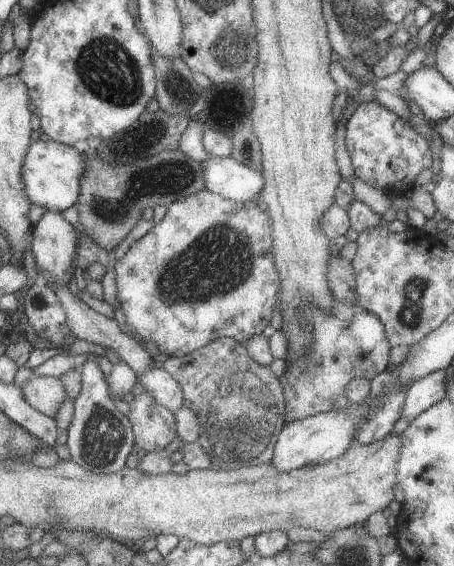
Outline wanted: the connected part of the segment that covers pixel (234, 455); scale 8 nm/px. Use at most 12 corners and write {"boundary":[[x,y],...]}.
{"boundary":[[219,337],[164,368],[214,470],[268,464],[280,379]]}

